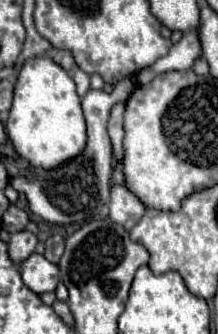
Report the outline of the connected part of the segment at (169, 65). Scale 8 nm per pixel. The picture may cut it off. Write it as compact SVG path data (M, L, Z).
M186 31L184 37L172 45L168 55L164 55L156 63L152 63L150 67L142 69L136 75L136 79L138 79L138 83L150 83L160 73L190 69L192 63L200 57L200 51L202 49L200 49L200 41L198 41L198 31Z

